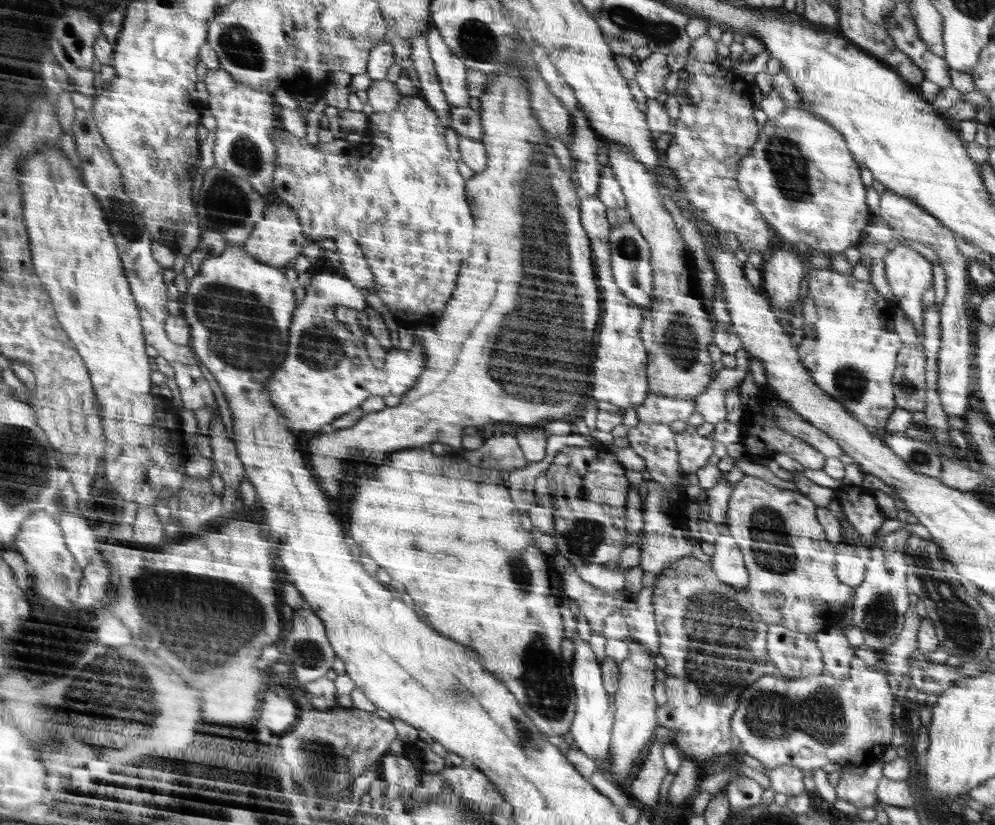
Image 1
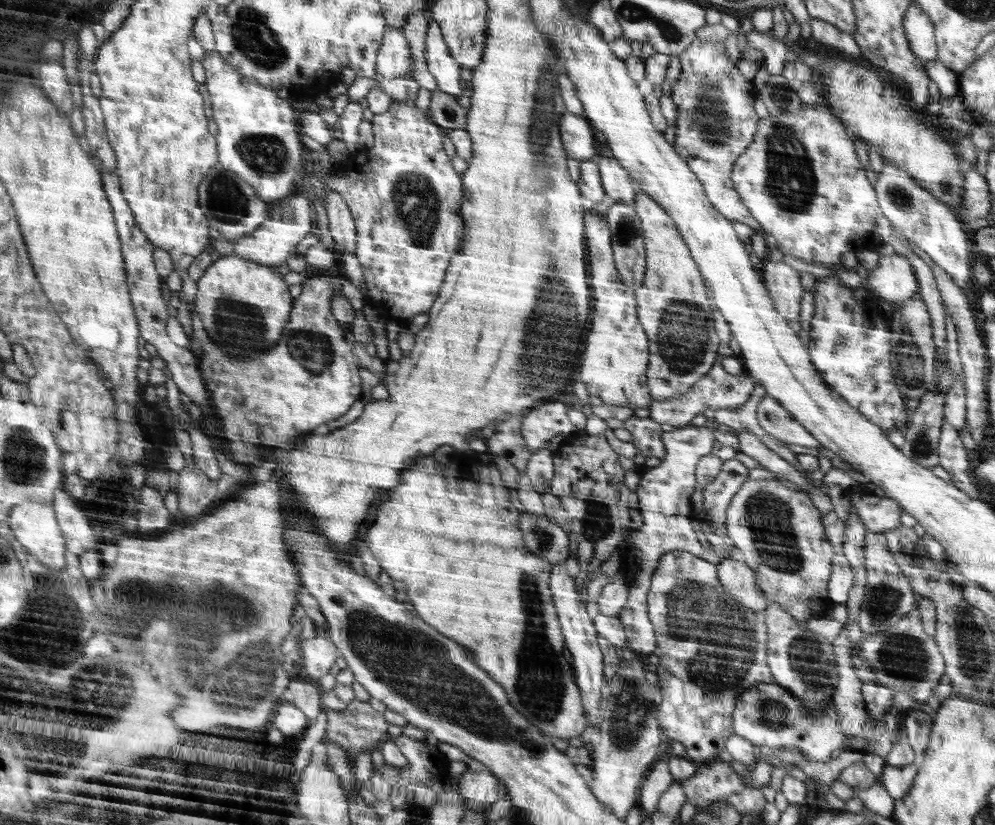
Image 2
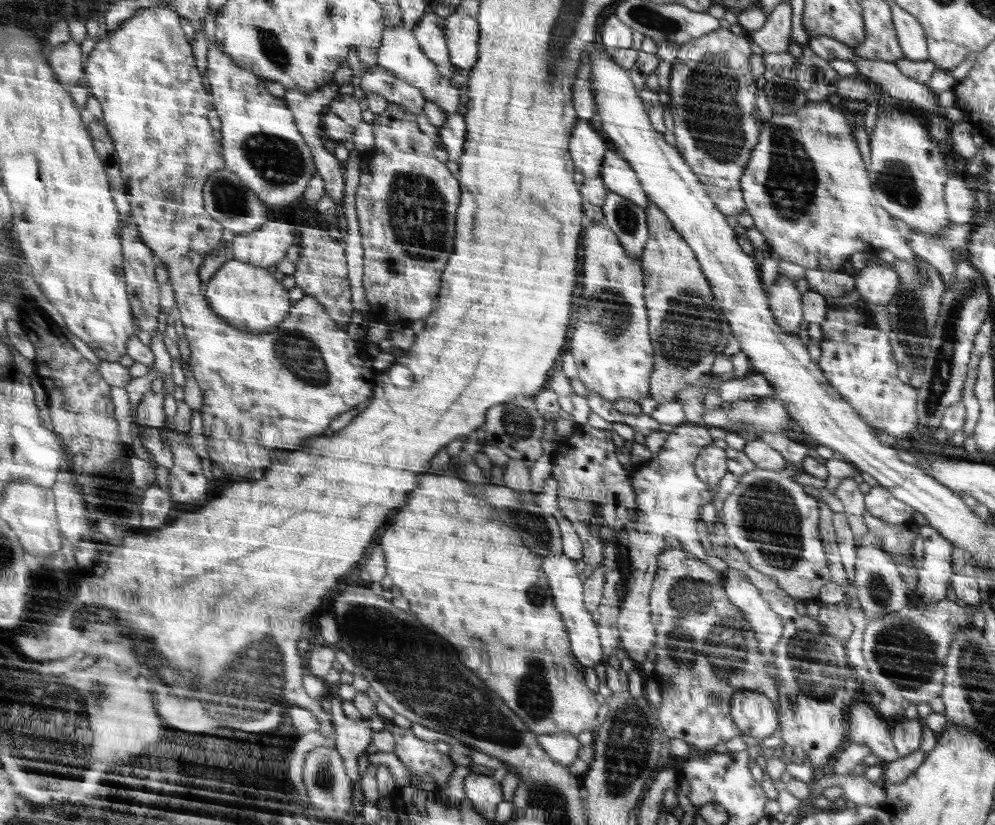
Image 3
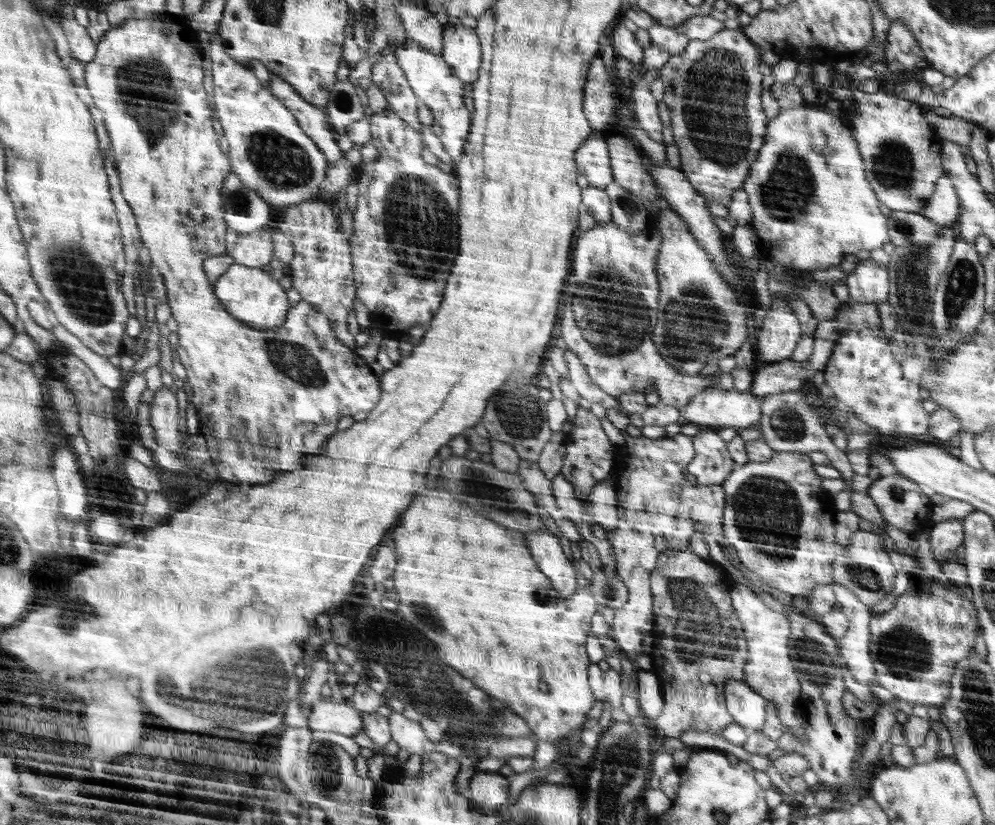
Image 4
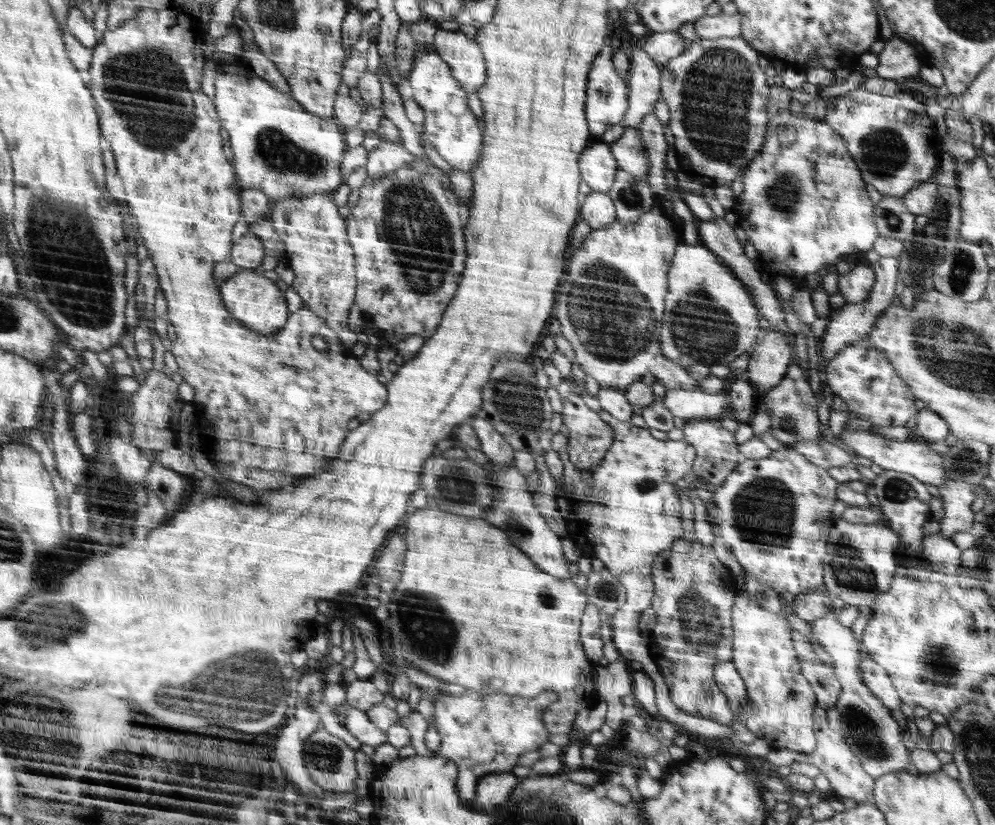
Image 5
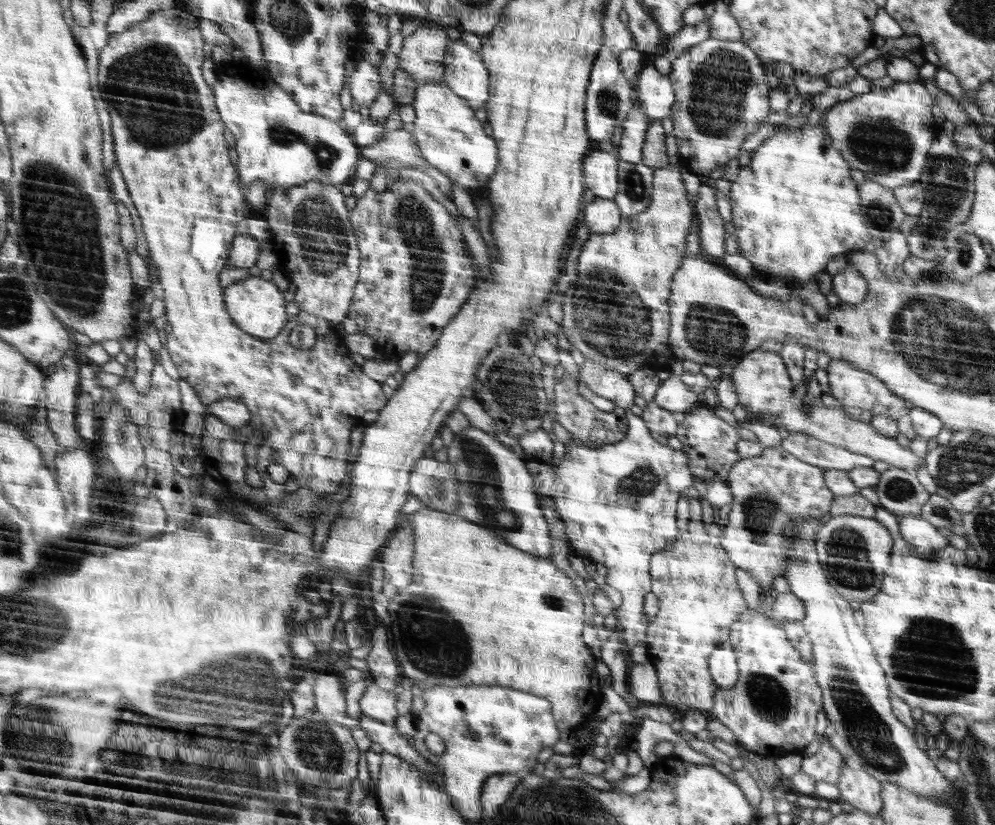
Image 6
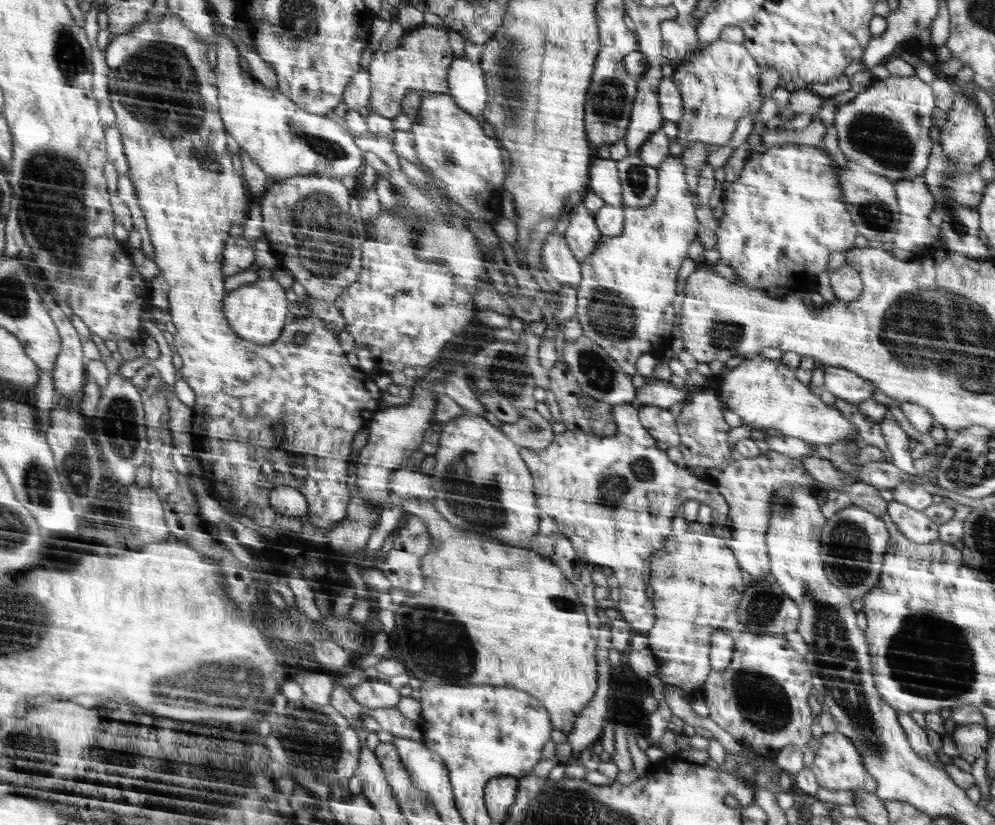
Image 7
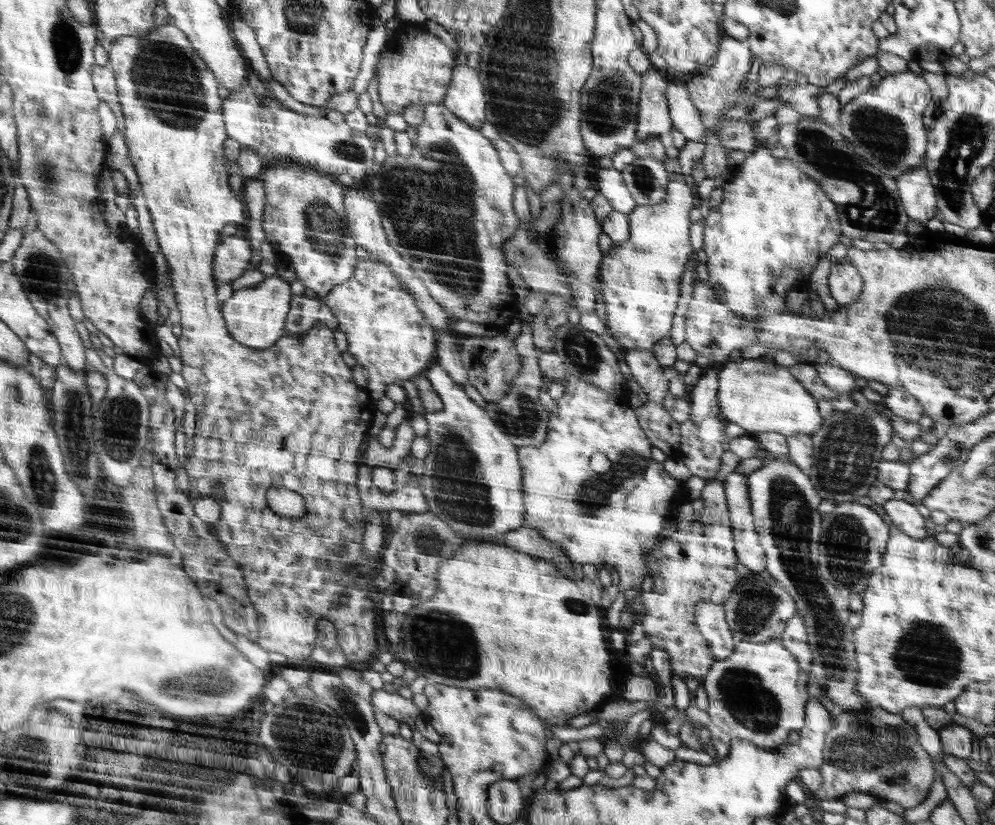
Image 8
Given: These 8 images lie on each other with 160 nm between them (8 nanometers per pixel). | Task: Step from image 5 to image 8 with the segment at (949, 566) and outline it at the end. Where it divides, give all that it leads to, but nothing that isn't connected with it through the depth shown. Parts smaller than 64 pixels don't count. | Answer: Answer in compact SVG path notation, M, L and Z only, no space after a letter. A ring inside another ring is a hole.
M892 497L884 505L884 513L894 526L897 526L904 534L914 538L928 538L926 533L931 525L929 518L921 507L913 506L903 498Z

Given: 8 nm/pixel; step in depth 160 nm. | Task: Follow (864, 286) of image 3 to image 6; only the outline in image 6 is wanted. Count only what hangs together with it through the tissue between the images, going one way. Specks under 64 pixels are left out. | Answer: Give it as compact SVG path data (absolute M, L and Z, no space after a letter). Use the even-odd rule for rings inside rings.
M847 266L842 274L832 277L833 292L842 303L860 305L866 301L870 288L867 287L867 279L856 268Z

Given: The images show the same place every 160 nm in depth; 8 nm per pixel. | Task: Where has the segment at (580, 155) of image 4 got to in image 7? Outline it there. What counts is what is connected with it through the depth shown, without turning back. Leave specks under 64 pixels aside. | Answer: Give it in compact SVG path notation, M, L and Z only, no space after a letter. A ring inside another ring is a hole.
M597 157L590 168L589 187L606 204L623 207L622 187L617 171L617 161L611 158Z

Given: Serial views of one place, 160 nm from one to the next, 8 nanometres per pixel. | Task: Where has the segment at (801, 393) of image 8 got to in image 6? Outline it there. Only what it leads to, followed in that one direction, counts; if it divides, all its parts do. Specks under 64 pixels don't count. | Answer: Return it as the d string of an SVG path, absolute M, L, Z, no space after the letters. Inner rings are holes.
M755 350L755 353L748 354L748 357L746 360L742 359L736 366L733 366L734 371L731 373L732 380L734 382L734 386L737 392L738 402L747 410L747 418L748 421L764 421L760 416L762 414L772 414L772 416L780 416L780 418L774 418L772 421L765 421L765 422L774 422L777 424L777 426L782 430L783 433L790 432L790 433L804 433L808 436L817 438L818 440L823 440L824 442L829 442L830 444L833 444L834 446L839 446L840 448L848 449L850 452L855 452L856 454L865 454L866 456L869 456L870 458L873 458L875 461L882 460L882 462L887 462L891 467L896 467L900 469L915 469L919 468L919 466L925 466L925 459L918 457L914 452L912 452L909 447L905 447L900 445L896 442L896 439L894 438L888 438L887 435L880 434L879 431L876 431L874 427L868 422L858 422L858 420L852 420L851 418L848 418L848 415L843 411L842 407L825 407L822 403L819 405L816 405L816 407L806 406L803 407L802 399L801 398L792 398L792 390L794 390L794 381L792 381L790 372L786 372L786 364L783 362L782 356L778 354L778 352L768 351L768 350Z

